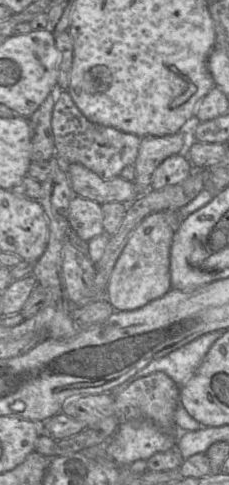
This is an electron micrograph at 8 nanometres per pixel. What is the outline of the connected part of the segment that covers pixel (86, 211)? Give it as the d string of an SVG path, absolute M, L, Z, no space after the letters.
M75 196L69 204L69 225L85 242L104 234L101 205Z

